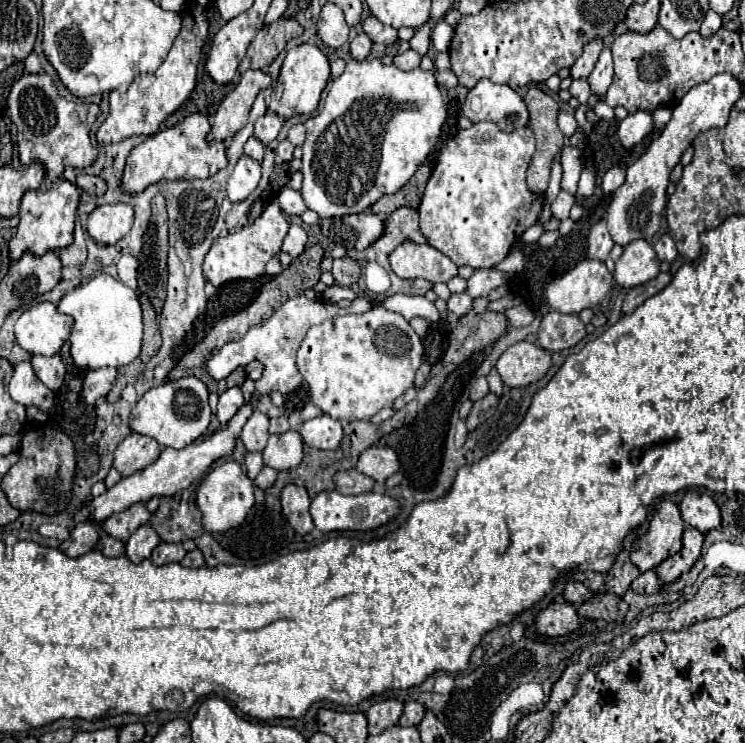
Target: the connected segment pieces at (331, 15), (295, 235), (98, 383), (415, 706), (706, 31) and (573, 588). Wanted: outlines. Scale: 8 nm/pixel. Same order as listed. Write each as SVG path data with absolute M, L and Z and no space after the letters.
M326 2L318 18L318 34L322 36L322 42L330 48L340 48L348 40L348 32L350 28L342 10L336 4Z
M298 224L290 226L290 232L284 238L282 250L288 252L292 258L296 258L300 252L304 252L304 248L306 248L306 232L304 232L304 228L298 226Z
M104 368L104 370L90 370L84 376L84 386L82 386L82 398L86 404L96 404L96 400L104 398L116 378L114 368Z
M408 702L404 706L402 718L400 718L400 726L418 726L424 718L424 706L420 702Z
M708 10L706 18L704 18L702 26L700 26L700 34L702 36L712 36L720 26L722 26L722 18L714 10Z
M568 582L566 584L566 590L564 590L564 598L574 604L574 606L580 606L588 600L590 596L590 590L582 584L582 582Z

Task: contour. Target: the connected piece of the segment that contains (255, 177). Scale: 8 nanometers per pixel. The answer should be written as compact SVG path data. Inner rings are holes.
M244 154L234 166L230 180L228 180L226 192L228 192L230 202L246 200L254 192L258 182L260 182L260 164L254 158Z

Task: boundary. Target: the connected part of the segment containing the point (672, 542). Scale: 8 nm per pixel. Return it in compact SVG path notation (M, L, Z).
M662 500L656 508L648 532L638 540L632 562L642 570L656 568L662 560L674 556L682 548L682 532L686 524L680 516L680 508L672 500Z

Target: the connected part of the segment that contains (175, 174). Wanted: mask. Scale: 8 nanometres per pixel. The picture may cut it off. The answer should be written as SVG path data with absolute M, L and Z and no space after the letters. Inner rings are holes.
M190 114L180 124L160 130L158 134L146 138L140 146L136 146L128 160L126 170L120 182L124 194L140 194L150 184L160 180L194 180L194 178L210 178L219 170L226 168L228 160L226 148L221 141L208 142L206 136L210 132L208 118L202 114Z

